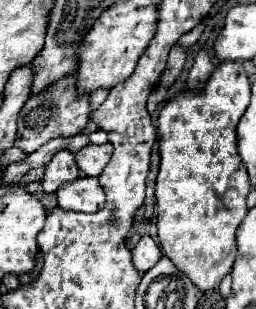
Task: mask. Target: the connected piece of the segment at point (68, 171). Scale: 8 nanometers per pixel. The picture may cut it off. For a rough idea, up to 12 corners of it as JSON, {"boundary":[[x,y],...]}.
{"boundary":[[58,151],[46,165],[44,193],[56,193],[78,179],[70,151]]}

